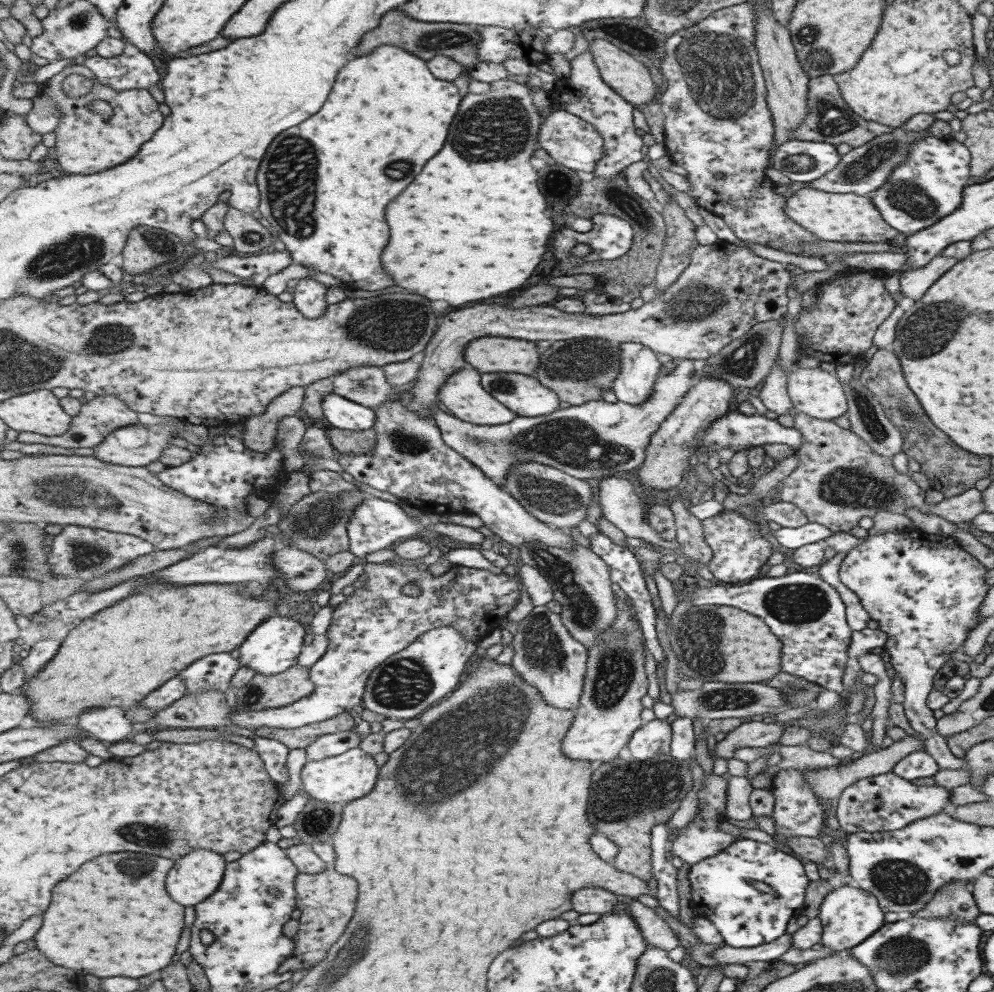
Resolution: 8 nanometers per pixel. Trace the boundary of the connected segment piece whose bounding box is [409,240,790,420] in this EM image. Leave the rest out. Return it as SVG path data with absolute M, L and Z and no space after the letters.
M717 240L717 242L707 246L697 245L690 254L688 265L679 273L679 276L672 283L669 283L667 288L655 292L653 299L648 303L643 303L637 309L629 309L615 314L596 315L587 312L571 314L546 304L526 306L525 308L511 308L508 305L497 303L469 306L469 308L463 308L463 310L457 310L457 312L451 312L445 316L443 326L438 328L431 342L426 346L420 373L409 397L411 397L411 401L421 405L421 408L418 408L415 413L419 413L419 416L425 420L433 420L431 418L432 408L445 410L442 402L438 399L439 389L453 373L469 365L466 361L466 346L471 344L471 340L485 336L518 338L531 342L547 340L551 343L563 340L599 338L619 344L622 342L641 343L659 356L668 359L705 359L717 354L723 345L729 344L745 334L753 325L784 317L788 301L786 291L789 280L790 273L783 264L756 256L745 247Z

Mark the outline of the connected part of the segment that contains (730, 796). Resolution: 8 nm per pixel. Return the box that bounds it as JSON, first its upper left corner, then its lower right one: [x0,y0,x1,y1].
[724,776,752,820]

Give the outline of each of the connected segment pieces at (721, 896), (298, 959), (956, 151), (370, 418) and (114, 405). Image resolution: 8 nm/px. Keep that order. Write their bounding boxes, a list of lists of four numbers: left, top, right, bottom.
[[687,836,809,948],[282,868,359,973],[869,135,970,235],[323,392,377,431],[17,394,139,449]]

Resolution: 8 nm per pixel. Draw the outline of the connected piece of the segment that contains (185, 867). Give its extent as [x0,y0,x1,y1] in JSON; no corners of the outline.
[167,848,227,908]

